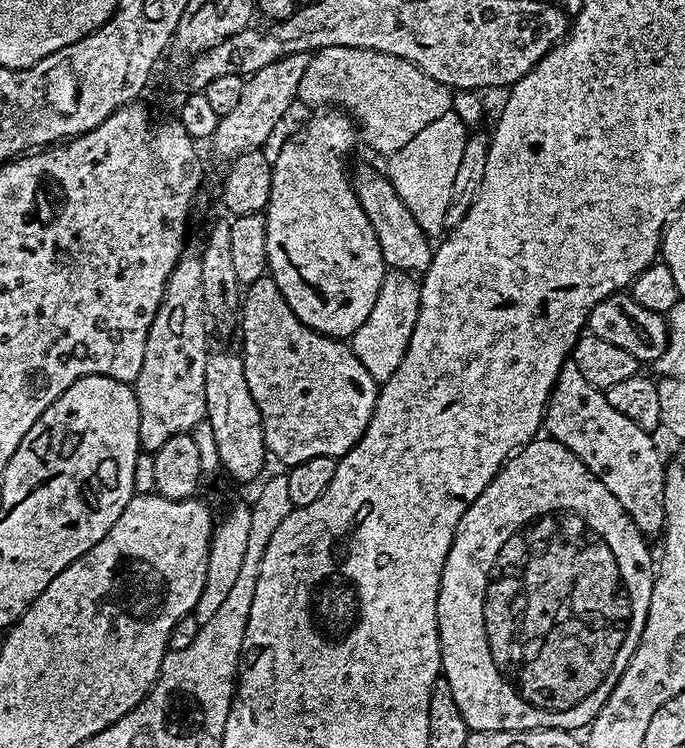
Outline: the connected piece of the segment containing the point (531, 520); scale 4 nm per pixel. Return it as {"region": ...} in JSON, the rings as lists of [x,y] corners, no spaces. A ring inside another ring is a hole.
{"region":[[[534,439],[505,460],[486,490],[482,490],[466,514],[462,514],[452,539],[450,554],[446,554],[446,566],[442,570],[438,590],[436,613],[440,627],[442,676],[448,681],[450,694],[454,694],[454,702],[458,702],[458,710],[462,710],[462,718],[466,718],[466,726],[471,731],[525,732],[531,728],[580,730],[576,728],[591,725],[606,698],[610,698],[610,690],[614,690],[618,678],[622,678],[646,626],[650,590],[656,580],[654,552],[648,549],[647,543],[649,541],[644,533],[634,526],[630,514],[626,514],[622,502],[618,502],[618,498],[614,498],[614,494],[602,486],[600,479],[557,440]]]}

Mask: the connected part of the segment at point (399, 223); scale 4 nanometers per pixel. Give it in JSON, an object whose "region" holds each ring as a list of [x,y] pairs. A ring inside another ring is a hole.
{"region":[[[360,164],[356,173],[351,173],[350,179],[366,218],[370,218],[370,226],[374,226],[374,234],[380,243],[385,265],[398,272],[423,274],[432,261],[433,245],[429,236],[418,226],[418,222],[414,222],[414,214],[410,214],[402,198],[398,198],[398,190],[394,190],[387,175],[383,171],[375,172],[368,164]]]}

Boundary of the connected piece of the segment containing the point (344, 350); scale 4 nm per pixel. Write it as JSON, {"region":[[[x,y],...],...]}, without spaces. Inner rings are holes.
{"region":[[[265,274],[261,280],[243,289],[238,325],[240,336],[244,339],[242,355],[246,370],[246,386],[250,386],[250,398],[262,414],[264,441],[269,453],[284,463],[284,466],[301,464],[310,458],[323,456],[345,456],[362,438],[366,426],[376,409],[378,384],[373,376],[368,375],[366,366],[358,362],[351,347],[343,339],[323,336],[308,328],[290,310],[282,298],[282,290],[272,281],[271,275]]]}

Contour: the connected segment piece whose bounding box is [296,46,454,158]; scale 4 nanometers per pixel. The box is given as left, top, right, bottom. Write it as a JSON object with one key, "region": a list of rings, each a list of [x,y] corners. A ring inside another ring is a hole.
{"region":[[[330,46],[309,59],[296,98],[301,105],[304,103],[316,108],[312,110],[320,110],[325,106],[339,106],[352,117],[363,143],[365,140],[374,151],[381,152],[381,157],[387,158],[402,150],[402,146],[406,146],[406,142],[410,142],[414,134],[419,134],[424,127],[430,126],[430,122],[442,118],[442,114],[453,111],[452,96],[453,89],[447,88],[442,82],[434,82],[430,74],[422,74],[422,70],[418,70],[402,58],[365,48]]]}

